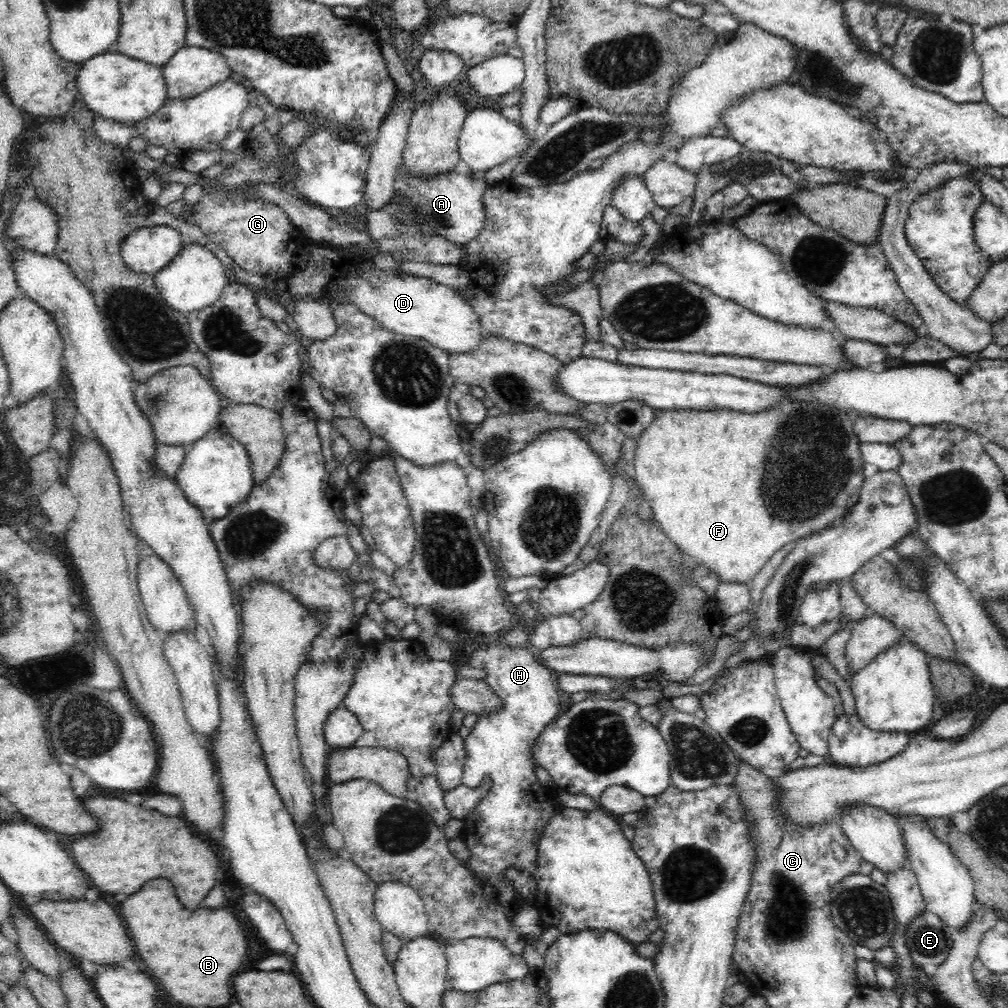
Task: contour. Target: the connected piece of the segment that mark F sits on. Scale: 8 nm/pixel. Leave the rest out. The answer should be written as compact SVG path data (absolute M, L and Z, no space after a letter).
M782 400L776 408L764 410L764 412L740 412L731 408L722 410L662 410L659 416L655 417L650 426L638 436L635 459L632 468L634 469L636 484L640 487L641 494L648 501L653 521L659 526L664 535L689 558L697 560L704 569L710 573L716 573L720 583L740 583L750 585L755 576L760 573L764 565L778 550L784 548L793 541L802 539L806 535L826 528L831 523L837 523L844 519L855 507L862 485L865 482L863 475L863 462L859 444L853 431L853 424L850 418L842 412L836 412L837 408L824 408L819 402L792 402Z

